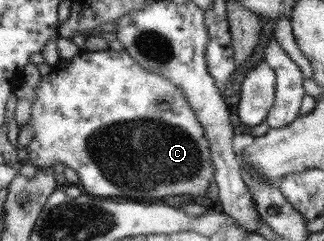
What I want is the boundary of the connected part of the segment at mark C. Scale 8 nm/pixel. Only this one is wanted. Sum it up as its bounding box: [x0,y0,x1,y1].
[19,48,216,200]

